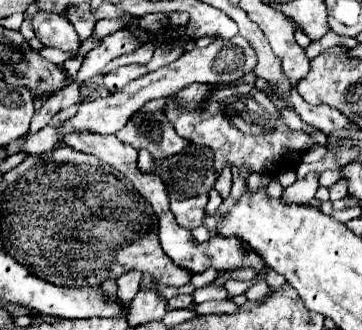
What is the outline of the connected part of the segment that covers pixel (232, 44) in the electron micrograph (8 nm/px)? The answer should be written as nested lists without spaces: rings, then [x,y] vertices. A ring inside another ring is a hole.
[[[235,35],[231,39],[217,39],[213,41],[209,47],[205,49],[193,49],[189,53],[183,53],[177,61],[147,73],[135,81],[129,81],[123,89],[119,89],[117,93],[111,93],[107,97],[101,99],[93,99],[87,103],[79,105],[79,111],[75,113],[75,117],[67,119],[67,123],[63,125],[63,129],[55,129],[55,127],[43,127],[39,133],[35,135],[27,135],[25,143],[21,145],[21,153],[25,155],[41,155],[51,151],[55,145],[63,143],[63,135],[67,133],[99,133],[99,135],[113,135],[117,133],[121,127],[125,127],[125,121],[129,121],[129,117],[133,113],[137,113],[147,101],[151,99],[159,99],[159,97],[171,97],[175,95],[179,89],[183,89],[185,85],[191,83],[229,83],[229,81],[237,81],[241,79],[245,73],[253,71],[253,65],[257,65],[257,53],[253,51],[253,47],[249,45],[249,41],[245,41],[241,35]]]

